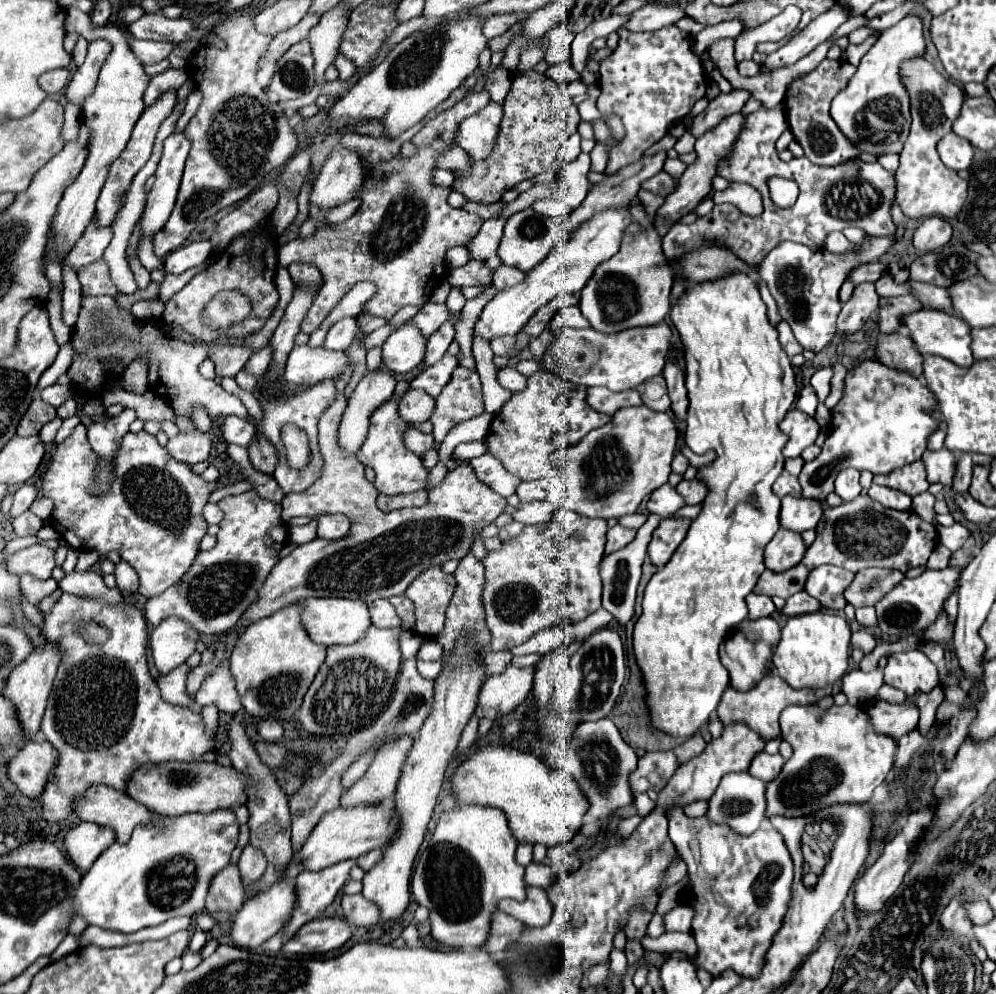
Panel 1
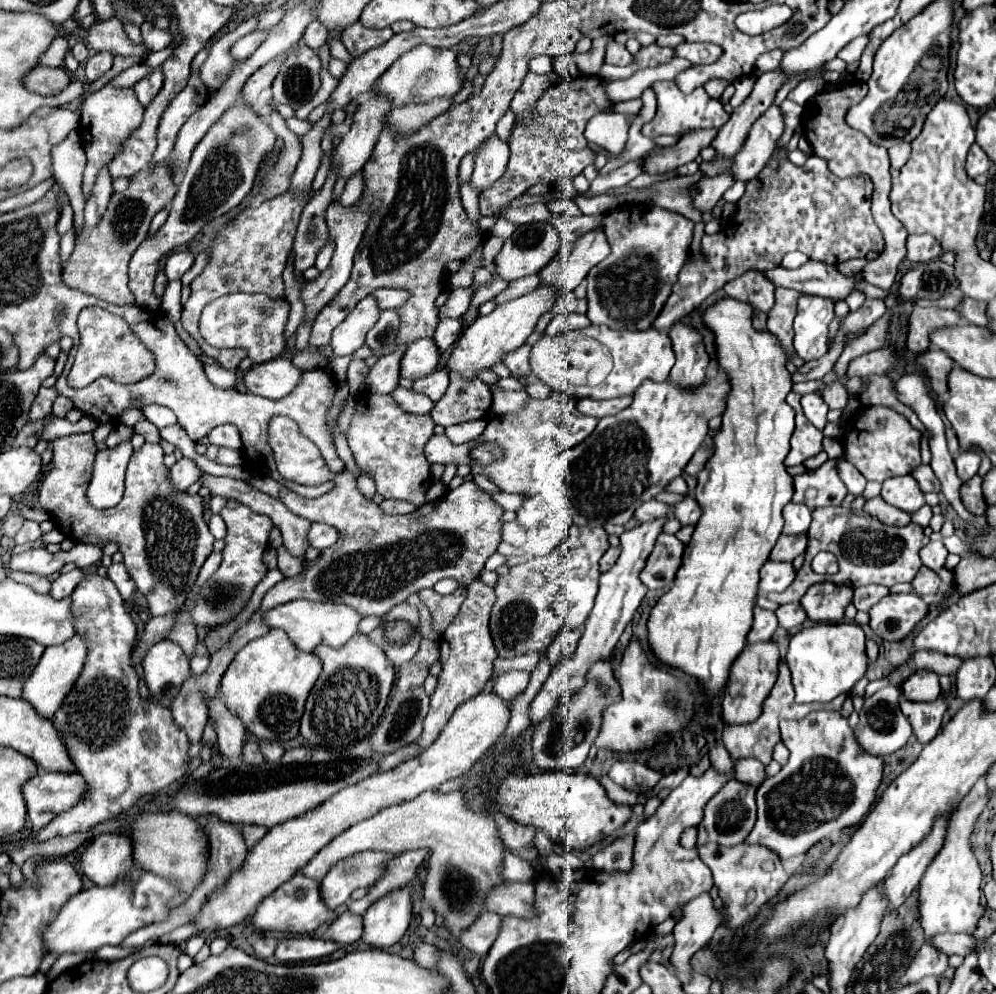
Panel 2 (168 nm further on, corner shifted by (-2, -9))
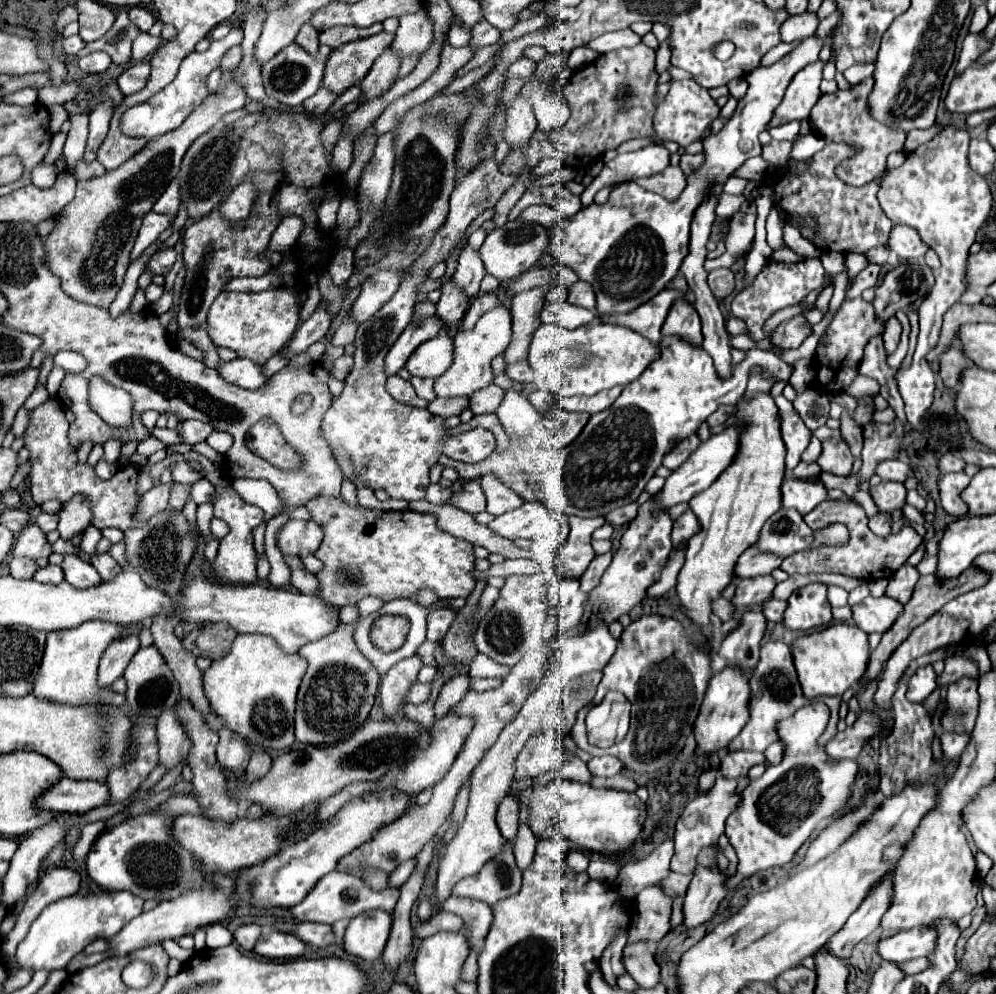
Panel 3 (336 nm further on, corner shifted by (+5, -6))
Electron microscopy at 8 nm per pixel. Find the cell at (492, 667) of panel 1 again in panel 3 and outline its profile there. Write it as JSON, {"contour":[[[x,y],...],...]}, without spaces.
{"contour":[[[456,676],[450,682],[446,682],[446,686],[442,688],[438,700],[436,700],[436,716],[442,718],[452,706],[456,706],[466,692],[470,690],[470,677],[469,676]]]}

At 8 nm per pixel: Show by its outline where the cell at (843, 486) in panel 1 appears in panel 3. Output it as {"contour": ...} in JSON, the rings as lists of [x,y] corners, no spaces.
{"contour":[[[844,440],[822,442],[822,454],[816,462],[822,472],[830,472],[834,476],[846,478],[852,474],[852,452]]]}

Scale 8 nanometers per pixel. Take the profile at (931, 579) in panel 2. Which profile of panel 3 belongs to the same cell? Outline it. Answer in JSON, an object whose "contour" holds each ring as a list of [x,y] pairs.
{"contour":[[[902,566],[898,572],[894,572],[894,576],[890,578],[890,584],[886,588],[886,596],[892,596],[896,600],[902,600],[902,604],[906,604],[914,592],[914,586],[918,582],[920,574],[916,570],[916,566]]]}

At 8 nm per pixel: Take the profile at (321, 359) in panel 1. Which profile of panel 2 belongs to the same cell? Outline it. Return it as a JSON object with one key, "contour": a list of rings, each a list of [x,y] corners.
{"contour":[[[277,357],[269,363],[253,365],[245,375],[243,383],[249,393],[265,397],[265,399],[281,399],[297,387],[297,379],[301,379],[301,369],[297,369],[289,359]]]}

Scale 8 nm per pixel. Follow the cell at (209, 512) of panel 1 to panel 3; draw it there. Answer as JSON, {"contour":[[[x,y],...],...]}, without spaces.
{"contour":[[[212,518],[212,522],[210,522],[210,532],[212,532],[212,536],[214,538],[224,538],[226,534],[228,534],[228,524],[224,522],[224,520],[220,520],[220,518]]]}

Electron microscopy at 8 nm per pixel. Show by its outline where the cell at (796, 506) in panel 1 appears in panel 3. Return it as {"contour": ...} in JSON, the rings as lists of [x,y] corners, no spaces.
{"contour":[[[748,548],[736,562],[736,576],[750,578],[758,574],[770,574],[774,568],[782,564],[782,556],[770,556],[770,552],[758,552],[756,548]]]}

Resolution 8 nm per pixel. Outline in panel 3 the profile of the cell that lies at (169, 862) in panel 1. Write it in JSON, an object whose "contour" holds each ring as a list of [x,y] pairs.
{"contour":[[[98,892],[98,894],[74,894],[66,896],[48,908],[32,922],[26,938],[18,944],[16,964],[20,968],[46,968],[46,970],[60,970],[80,954],[90,942],[96,938],[112,938],[118,934],[124,924],[132,918],[142,914],[142,896],[126,896],[126,892]]]}

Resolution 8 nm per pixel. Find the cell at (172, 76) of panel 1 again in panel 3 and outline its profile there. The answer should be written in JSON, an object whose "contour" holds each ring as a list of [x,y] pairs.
{"contour":[[[138,62],[130,68],[126,68],[120,76],[118,76],[118,86],[122,88],[122,92],[128,96],[128,94],[134,94],[134,92],[140,92],[144,86],[146,86],[146,80],[150,76],[150,64],[146,62]]]}

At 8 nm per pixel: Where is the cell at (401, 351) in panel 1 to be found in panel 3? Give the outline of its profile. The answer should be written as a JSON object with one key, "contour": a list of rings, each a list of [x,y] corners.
{"contour":[[[438,334],[412,352],[406,362],[406,370],[418,378],[438,378],[452,364],[452,338]]]}

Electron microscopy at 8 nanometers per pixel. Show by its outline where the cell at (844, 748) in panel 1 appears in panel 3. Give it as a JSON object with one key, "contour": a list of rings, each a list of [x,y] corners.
{"contour":[[[812,702],[802,706],[796,714],[792,714],[786,720],[778,722],[778,736],[786,746],[784,758],[776,766],[768,766],[766,772],[752,780],[748,788],[742,792],[742,802],[726,820],[726,836],[730,844],[734,846],[738,854],[738,876],[754,874],[754,870],[766,870],[770,866],[784,866],[788,864],[794,854],[800,850],[800,846],[812,836],[814,828],[828,818],[834,818],[840,814],[848,802],[850,802],[850,786],[856,780],[858,774],[858,762],[856,760],[834,760],[832,756],[826,756],[826,750],[818,746],[818,738],[822,736],[826,724],[830,718],[830,710],[824,702]]]}

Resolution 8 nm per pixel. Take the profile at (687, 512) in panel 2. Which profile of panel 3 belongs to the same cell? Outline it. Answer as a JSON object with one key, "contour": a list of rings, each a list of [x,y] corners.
{"contour":[[[688,508],[676,522],[674,522],[674,530],[672,530],[672,544],[678,546],[680,542],[688,542],[690,536],[694,536],[698,532],[700,524],[694,516],[694,512]]]}

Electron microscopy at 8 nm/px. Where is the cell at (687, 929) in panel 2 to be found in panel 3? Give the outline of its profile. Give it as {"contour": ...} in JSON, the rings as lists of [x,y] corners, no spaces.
{"contour":[[[696,866],[696,874],[688,886],[688,892],[682,904],[684,930],[698,928],[714,916],[720,900],[726,894],[724,880],[726,876],[720,872],[718,866],[714,868]]]}

